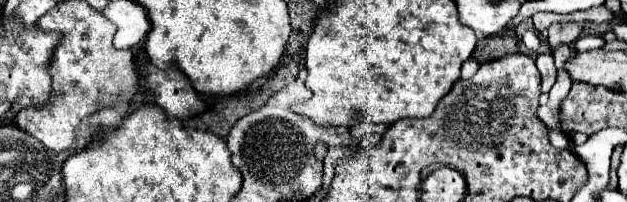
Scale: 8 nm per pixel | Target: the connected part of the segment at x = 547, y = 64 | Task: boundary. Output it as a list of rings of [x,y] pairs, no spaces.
[[[540,52],[536,56],[536,66],[542,74],[542,88],[540,90],[542,90],[542,94],[546,94],[546,92],[550,92],[550,88],[556,82],[556,66],[554,66],[552,54],[550,52]]]

